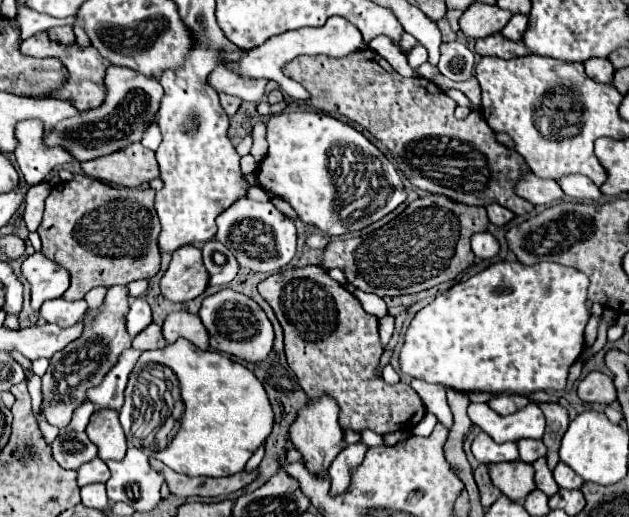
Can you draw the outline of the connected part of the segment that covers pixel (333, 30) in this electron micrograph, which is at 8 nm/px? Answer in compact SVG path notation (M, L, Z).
M330 17L326 21L326 25L322 27L302 27L302 29L294 29L294 31L286 31L280 35L270 37L266 43L252 47L252 49L244 49L242 57L238 61L230 61L230 59L222 59L222 65L242 77L248 79L274 79L278 81L280 88L289 96L296 100L306 101L310 98L309 93L298 82L287 78L282 73L282 67L292 61L298 55L318 55L324 53L328 57L346 57L354 51L360 51L366 47L366 41L362 37L362 33L358 31L358 27L354 27L352 23L348 23L342 17Z

